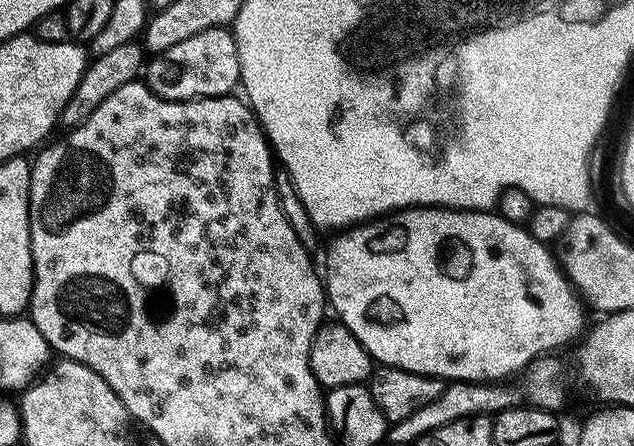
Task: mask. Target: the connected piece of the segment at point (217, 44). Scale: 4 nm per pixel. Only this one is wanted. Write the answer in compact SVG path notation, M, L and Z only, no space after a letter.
M212 31L201 33L181 43L179 46L158 56L157 63L152 62L147 69L147 84L163 101L193 101L209 97L229 97L241 85L239 67L239 44L235 42L234 32Z

